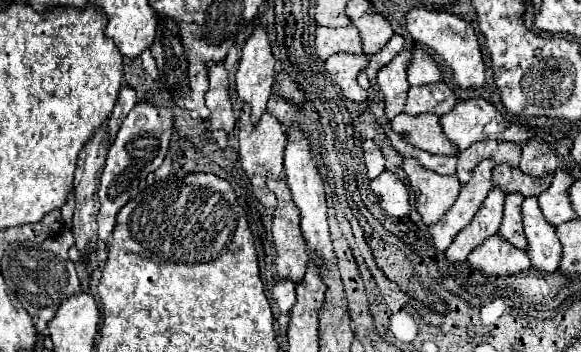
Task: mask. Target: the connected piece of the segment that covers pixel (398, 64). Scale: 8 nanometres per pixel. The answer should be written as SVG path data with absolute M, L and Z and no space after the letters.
M407 44L387 66L383 66L379 70L379 74L375 78L379 90L385 96L385 118L387 120L391 120L399 112L403 112L403 104L407 98L409 84L407 84L405 68L407 68L409 58L411 58L411 52L407 48L411 48L411 46Z

